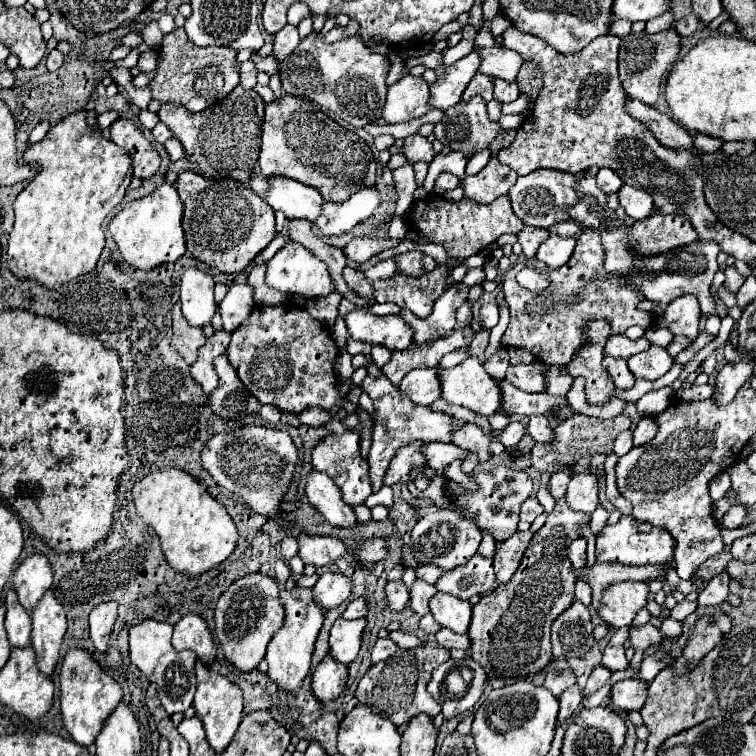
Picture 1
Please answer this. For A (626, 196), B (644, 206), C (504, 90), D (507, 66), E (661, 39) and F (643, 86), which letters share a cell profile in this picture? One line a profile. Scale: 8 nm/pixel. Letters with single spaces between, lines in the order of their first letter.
A B
C
D
E F

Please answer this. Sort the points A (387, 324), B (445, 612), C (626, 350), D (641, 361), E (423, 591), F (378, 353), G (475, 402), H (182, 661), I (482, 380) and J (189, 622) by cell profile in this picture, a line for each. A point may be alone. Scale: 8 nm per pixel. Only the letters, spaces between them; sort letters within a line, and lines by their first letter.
A
B
C
D
E
F
G I
H
J

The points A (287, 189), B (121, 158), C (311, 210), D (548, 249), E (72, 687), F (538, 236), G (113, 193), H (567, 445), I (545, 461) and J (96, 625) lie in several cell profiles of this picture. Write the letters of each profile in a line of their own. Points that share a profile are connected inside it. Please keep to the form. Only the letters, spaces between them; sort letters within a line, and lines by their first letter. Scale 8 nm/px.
A C
B G
D
E
F
H I
J

